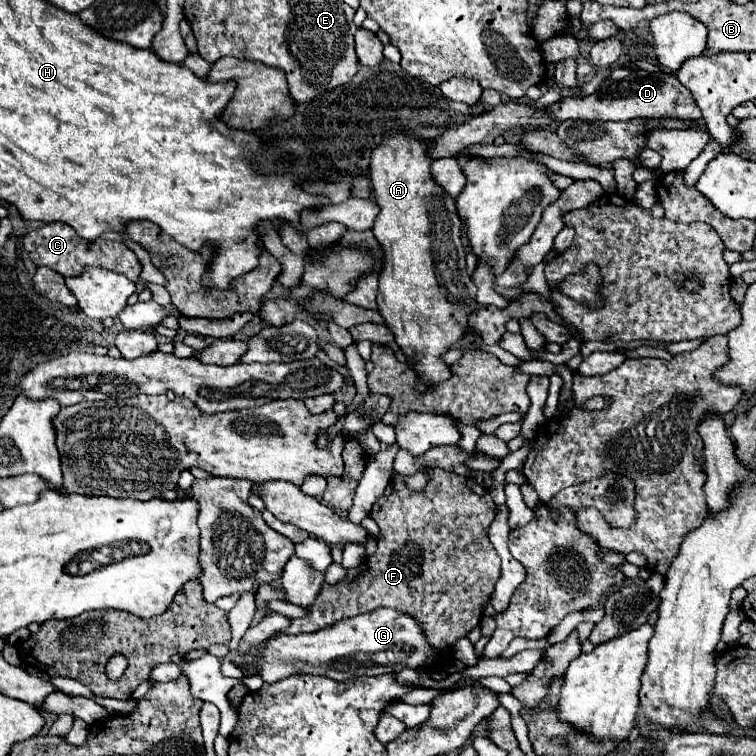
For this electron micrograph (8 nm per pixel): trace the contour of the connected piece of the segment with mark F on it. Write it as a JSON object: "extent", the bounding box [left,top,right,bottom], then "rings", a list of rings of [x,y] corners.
{"extent":[285,469,501,651],"rings":[[[431,469],[431,481],[427,489],[419,493],[409,491],[403,479],[405,475],[395,473],[389,487],[385,489],[385,495],[377,501],[377,505],[373,505],[371,517],[381,529],[375,555],[365,559],[357,569],[349,569],[339,585],[325,583],[317,603],[309,607],[309,615],[303,619],[293,619],[291,627],[285,629],[287,633],[313,633],[359,613],[391,607],[413,617],[433,649],[451,651],[459,639],[467,637],[467,633],[479,625],[483,603],[489,601],[495,583],[501,577],[501,559],[487,537],[487,527],[491,525],[497,511],[489,489],[443,469]]]}

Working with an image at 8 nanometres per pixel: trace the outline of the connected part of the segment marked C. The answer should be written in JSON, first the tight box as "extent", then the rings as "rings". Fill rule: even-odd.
{"extent":[23,223,141,281],"rings":[[[49,223],[43,225],[41,229],[35,229],[31,233],[27,233],[23,237],[23,245],[25,251],[29,253],[31,261],[39,267],[45,265],[49,269],[55,269],[57,273],[61,273],[63,277],[69,275],[77,275],[81,273],[81,269],[85,269],[87,265],[95,265],[95,267],[103,267],[115,273],[125,275],[131,281],[139,281],[139,273],[141,273],[141,263],[137,259],[137,255],[125,247],[125,243],[121,239],[109,239],[109,237],[99,237],[97,241],[87,241],[83,237],[79,237],[67,223]]]}

